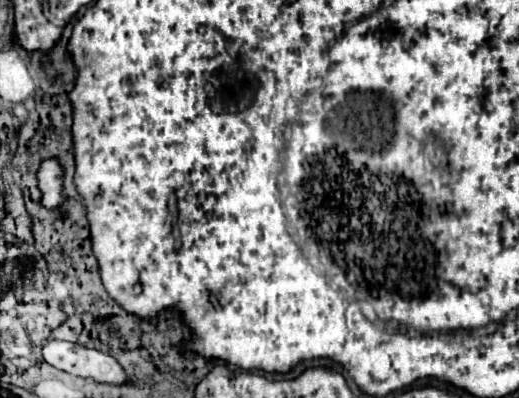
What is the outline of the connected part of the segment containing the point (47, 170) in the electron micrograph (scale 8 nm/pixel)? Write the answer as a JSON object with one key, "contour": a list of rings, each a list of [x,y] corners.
{"contour":[[[55,158],[45,160],[37,172],[39,178],[39,190],[43,192],[43,206],[45,208],[59,208],[63,204],[61,184],[63,184],[63,170]]]}

